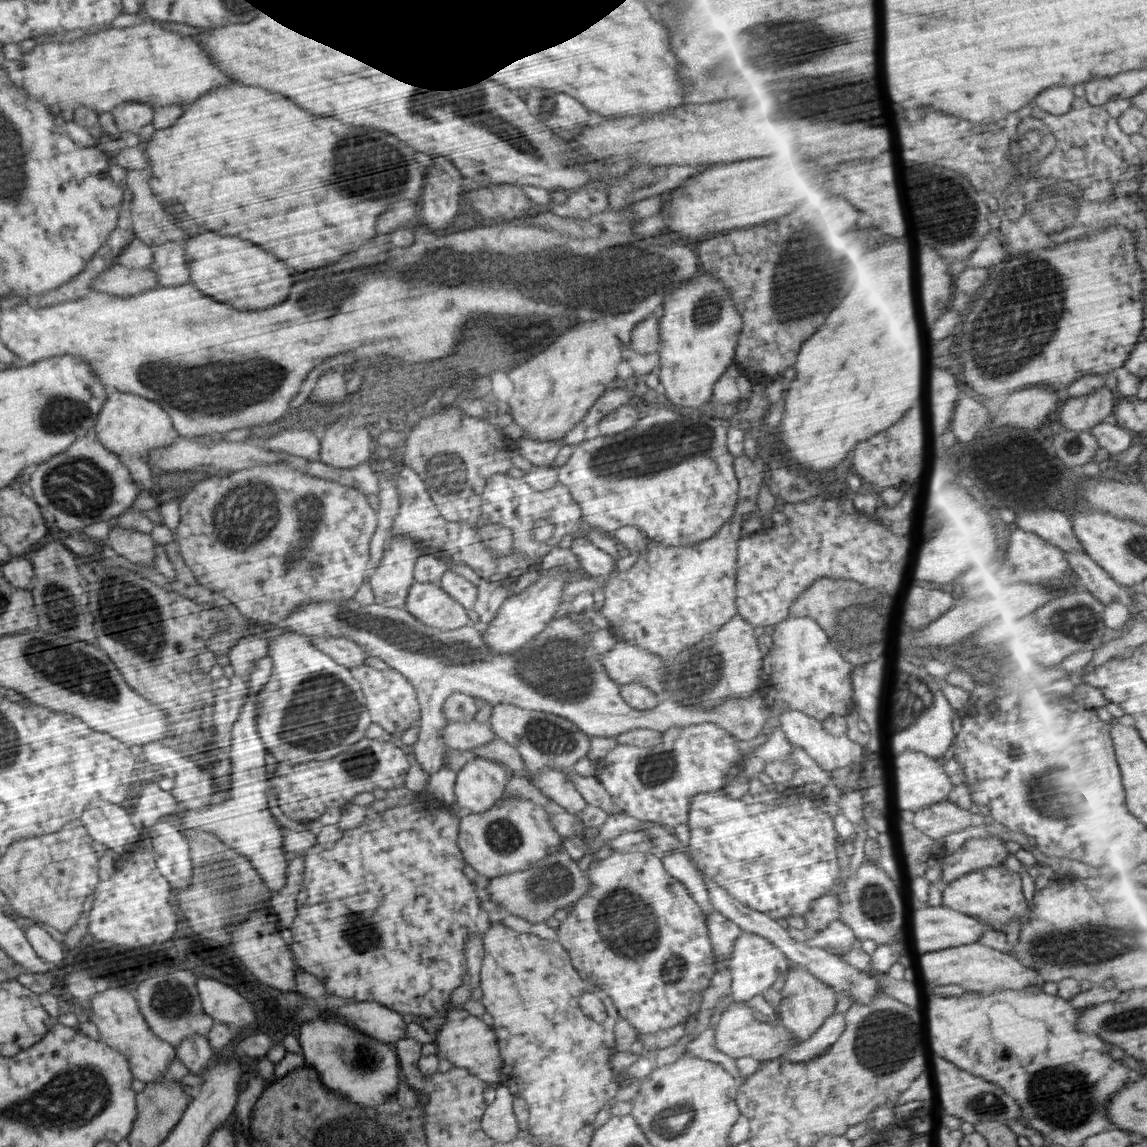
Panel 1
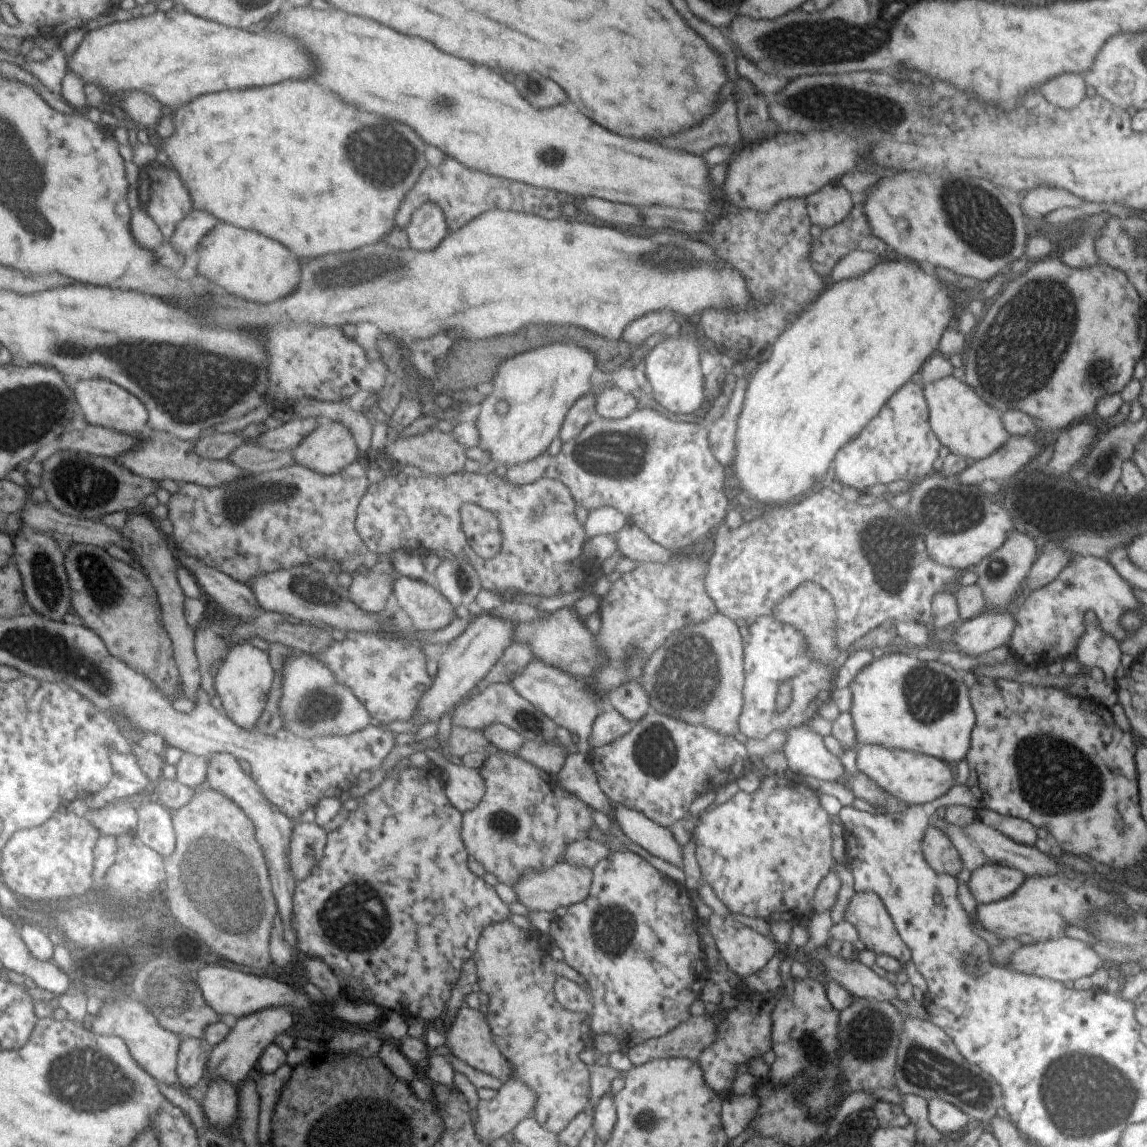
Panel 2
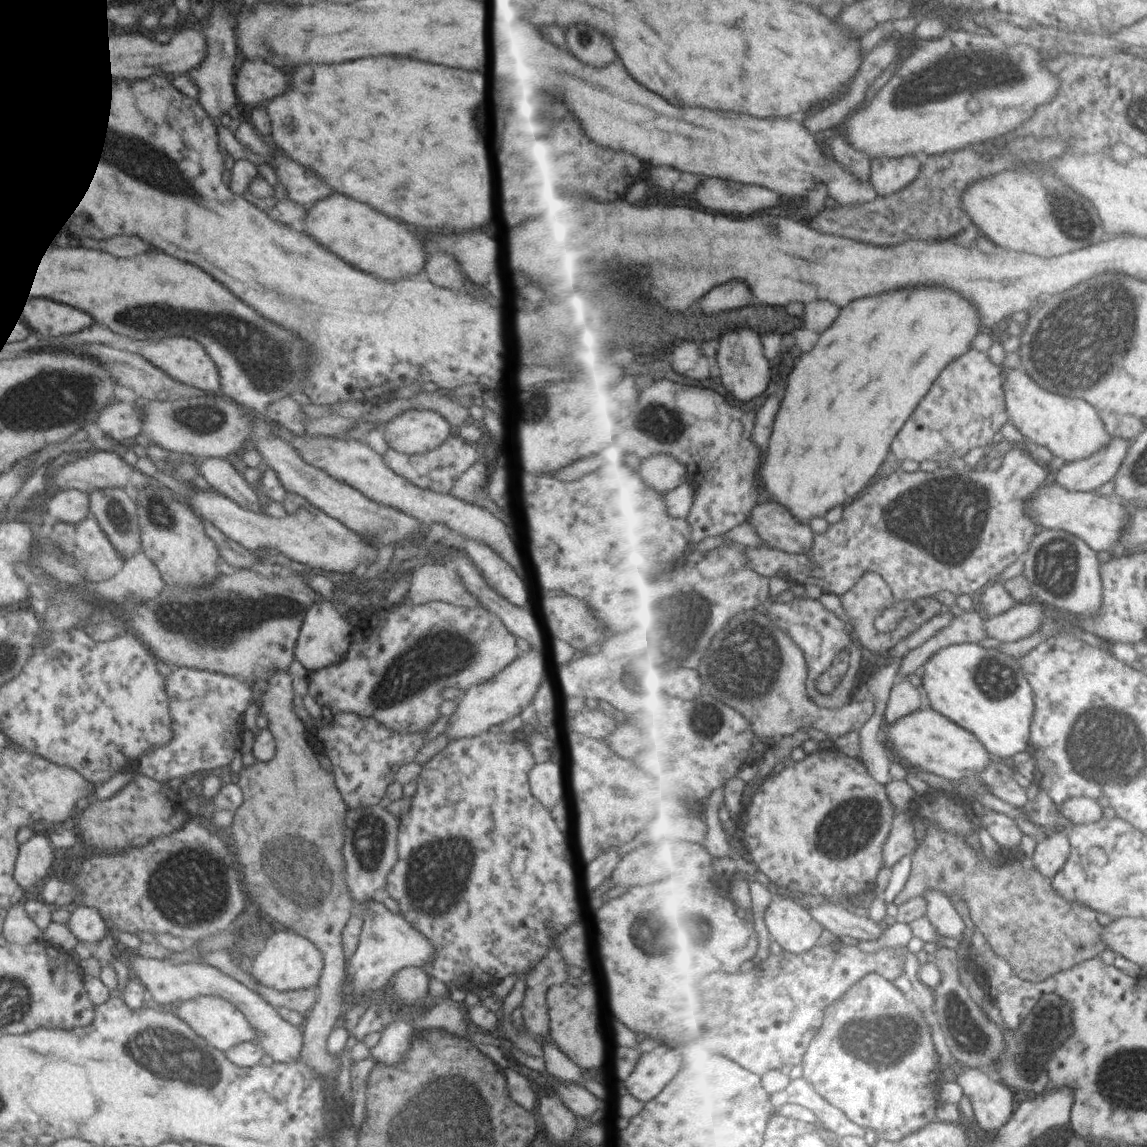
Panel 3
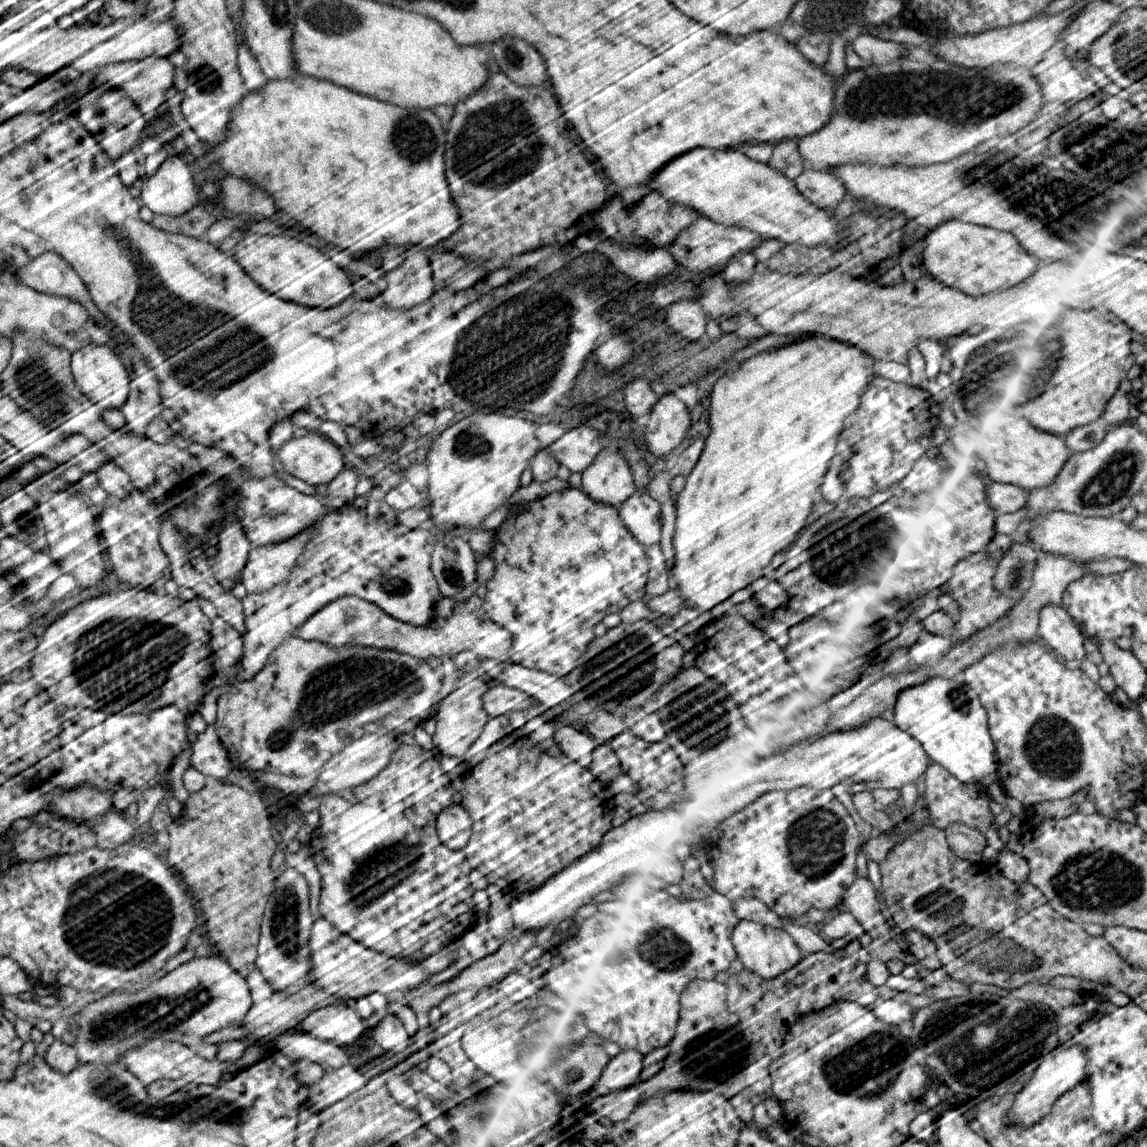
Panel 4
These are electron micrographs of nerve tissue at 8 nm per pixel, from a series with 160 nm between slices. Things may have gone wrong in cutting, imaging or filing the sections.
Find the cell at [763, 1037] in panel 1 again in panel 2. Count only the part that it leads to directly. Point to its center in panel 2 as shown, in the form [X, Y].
[686, 1041]

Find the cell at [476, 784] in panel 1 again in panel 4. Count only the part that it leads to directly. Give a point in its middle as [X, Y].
[453, 824]

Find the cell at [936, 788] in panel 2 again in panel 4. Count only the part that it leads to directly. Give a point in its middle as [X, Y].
[879, 756]

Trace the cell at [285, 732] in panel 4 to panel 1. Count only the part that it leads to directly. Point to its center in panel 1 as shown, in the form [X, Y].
[392, 702]

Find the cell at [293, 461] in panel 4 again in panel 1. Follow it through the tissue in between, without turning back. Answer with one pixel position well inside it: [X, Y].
[343, 445]

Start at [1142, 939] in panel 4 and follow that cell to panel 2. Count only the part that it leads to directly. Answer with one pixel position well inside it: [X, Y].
[1062, 960]

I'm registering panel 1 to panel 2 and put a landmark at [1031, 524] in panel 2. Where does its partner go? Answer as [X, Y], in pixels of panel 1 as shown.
[1012, 518]

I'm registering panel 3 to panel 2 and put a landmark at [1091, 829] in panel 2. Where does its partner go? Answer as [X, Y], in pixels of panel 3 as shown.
[1144, 811]

